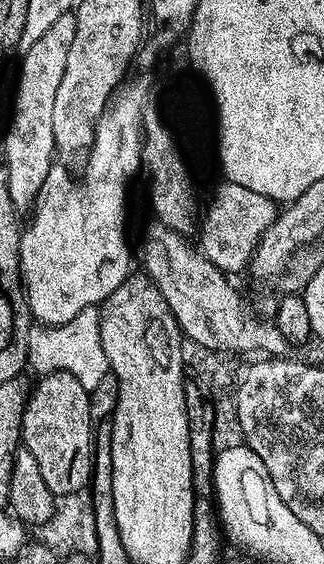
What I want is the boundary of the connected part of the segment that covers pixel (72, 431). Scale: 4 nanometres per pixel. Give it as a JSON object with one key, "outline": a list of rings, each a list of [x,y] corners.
{"outline":[[[50,372],[32,385],[19,429],[20,443],[39,462],[39,474],[54,497],[86,487],[93,478],[95,419],[89,405],[90,389],[66,372]]]}

